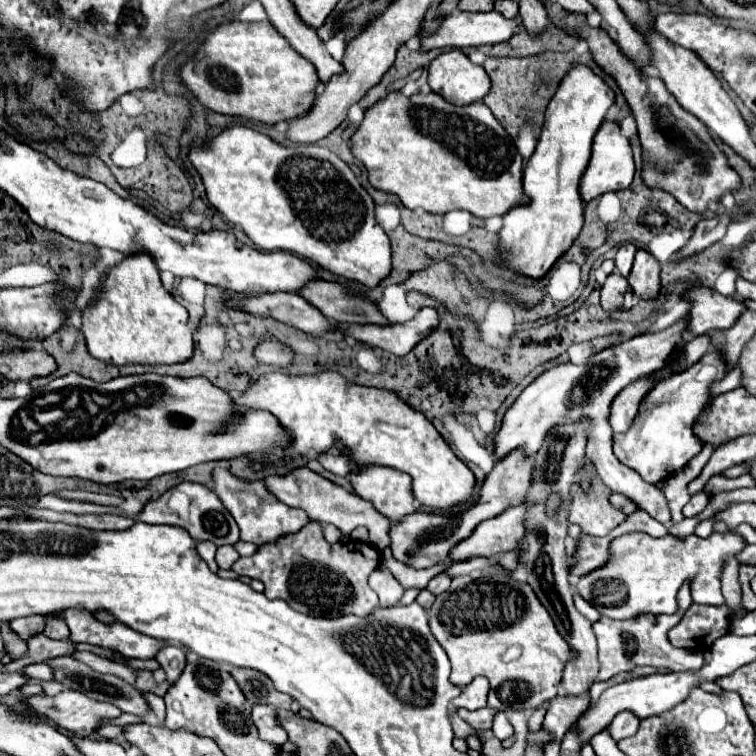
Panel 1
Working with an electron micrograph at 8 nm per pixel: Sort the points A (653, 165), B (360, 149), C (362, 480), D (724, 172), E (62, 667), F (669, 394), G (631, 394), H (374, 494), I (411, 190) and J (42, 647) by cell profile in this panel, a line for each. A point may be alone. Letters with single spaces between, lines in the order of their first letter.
A D
B I
C H
E
F
G
J

